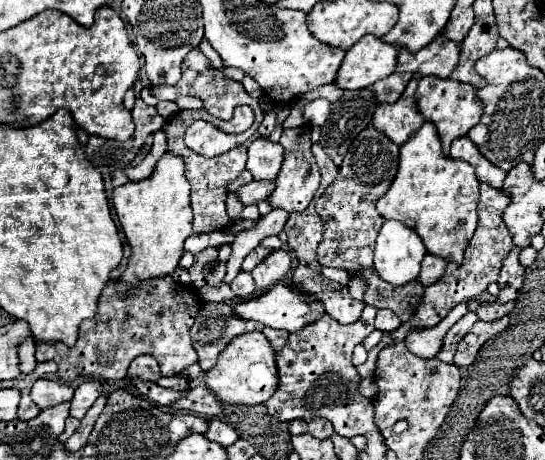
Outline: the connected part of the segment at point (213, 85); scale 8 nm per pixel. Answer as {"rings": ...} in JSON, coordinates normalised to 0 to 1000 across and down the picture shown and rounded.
{"rings":[[[354,107],[354,111],[343,115],[343,124],[339,124],[339,133],[336,133],[336,167],[332,167],[332,176],[328,176],[325,185],[317,185],[317,189],[292,185],[292,189],[281,189],[277,202],[281,202],[292,220],[299,220],[299,215],[303,215],[303,220],[321,220],[321,215],[332,211],[332,207],[365,211],[365,215],[376,224],[376,237],[380,237],[387,250],[402,254],[402,259],[424,259],[431,228],[450,224],[450,228],[457,228],[457,233],[468,241],[468,263],[475,259],[475,267],[479,267],[479,259],[483,259],[483,241],[479,241],[479,233],[475,233],[475,220],[472,220],[472,215],[461,215],[461,211],[453,207],[453,198],[446,193],[442,180],[424,176],[424,172],[417,172],[406,154],[391,150],[391,146],[383,141],[380,124],[376,124],[365,107]]]}

